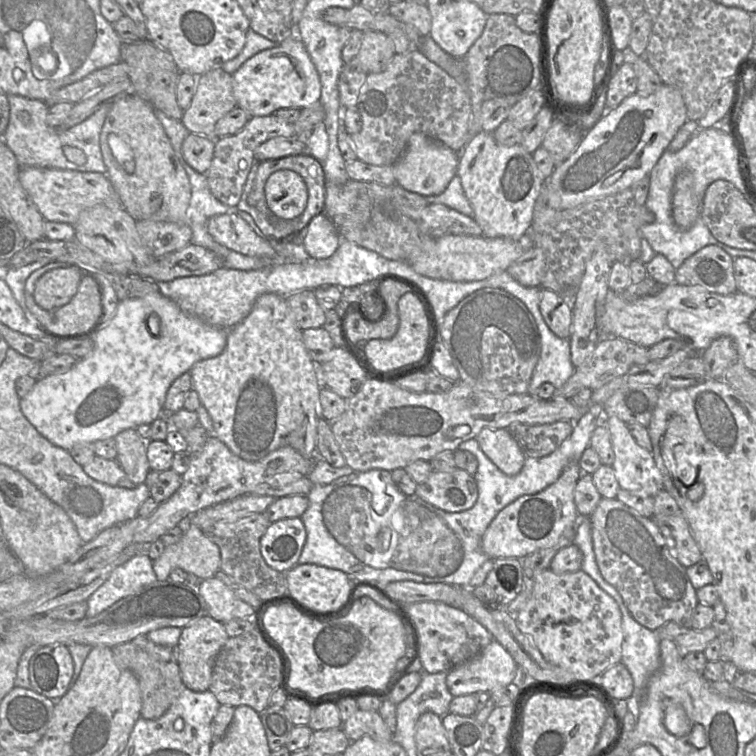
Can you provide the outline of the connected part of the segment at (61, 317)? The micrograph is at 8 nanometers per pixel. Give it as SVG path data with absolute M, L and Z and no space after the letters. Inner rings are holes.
M50 261L45 266L31 273L25 283L25 301L29 311L41 323L47 333L51 335L73 334L87 331L96 321L99 311L99 291L94 279L90 276L82 276L77 293L64 307L54 309L42 309L35 301L33 291L36 281L47 271L55 268L65 267L65 262Z

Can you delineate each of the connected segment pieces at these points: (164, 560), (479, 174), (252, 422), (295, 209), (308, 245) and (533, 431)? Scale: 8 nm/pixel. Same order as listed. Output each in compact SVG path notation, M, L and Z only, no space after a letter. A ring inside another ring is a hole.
M186 525L180 540L167 546L160 557L153 561L153 570L158 581L167 580L175 568L185 570L194 578L207 579L215 577L220 565L219 547L200 527Z
M481 131L473 135L459 153L456 175L461 180L464 193L473 208L474 219L482 229L483 236L520 239L529 232L534 206L541 193L544 179L541 178L532 155L522 145L502 146L495 141L493 134Z
M264 293L254 302L249 314L238 324L227 330L225 349L217 356L196 362L189 371L192 379L192 389L195 390L201 402L213 421L213 433L234 454L247 461L257 461L272 451L283 446L290 446L308 459L317 459L317 427L319 419L319 396L323 387L319 374L319 367L311 359L302 340L302 330L298 327L292 310L286 298L275 293Z
M292 170L272 173L264 187L269 208L284 219L300 216L308 200L308 190L303 178Z
M321 213L316 215L300 236L300 243L313 260L323 260L334 255L342 238L331 220Z
M555 421L546 424L511 424L507 429L526 457L541 458L554 452L574 428L573 421Z

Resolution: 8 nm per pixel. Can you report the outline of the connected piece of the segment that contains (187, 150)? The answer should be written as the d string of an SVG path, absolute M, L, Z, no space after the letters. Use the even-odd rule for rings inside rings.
M189 133L182 143L185 161L199 173L205 174L212 162L215 142L212 137Z

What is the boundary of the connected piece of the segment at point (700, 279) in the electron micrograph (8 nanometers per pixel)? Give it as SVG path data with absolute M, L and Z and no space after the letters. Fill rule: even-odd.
M705 246L686 259L683 264L676 269L675 283L701 287L706 291L721 295L733 294L737 292L733 261L734 258L718 246Z

